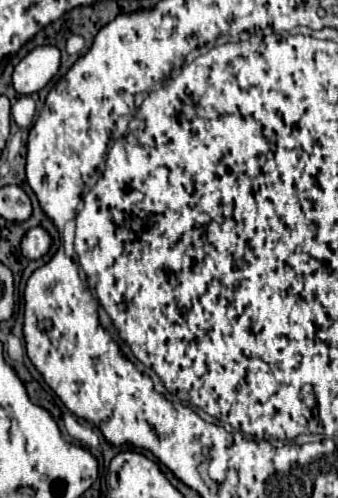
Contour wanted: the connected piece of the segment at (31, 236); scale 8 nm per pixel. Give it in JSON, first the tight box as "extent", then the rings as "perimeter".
{"extent":[20,227,52,259],"perimeter":[[[34,227],[34,229],[28,229],[26,235],[22,237],[20,249],[26,259],[40,259],[42,255],[48,253],[50,245],[52,245],[50,235],[42,227]]]}

